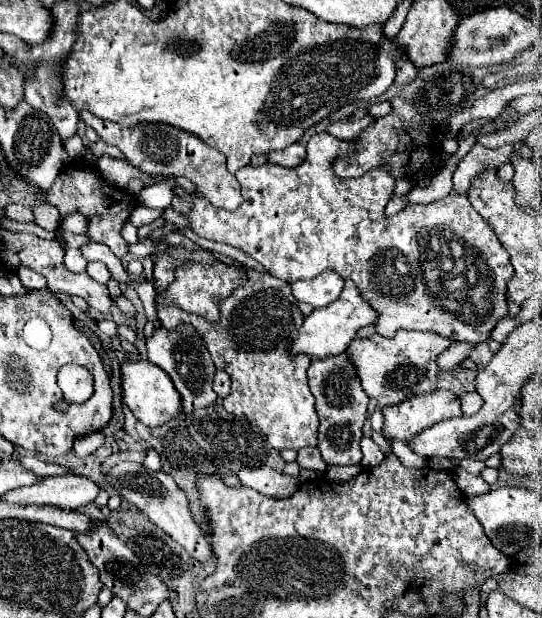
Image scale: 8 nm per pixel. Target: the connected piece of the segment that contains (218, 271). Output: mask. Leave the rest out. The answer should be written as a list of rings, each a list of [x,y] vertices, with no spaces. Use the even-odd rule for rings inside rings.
[[[187,261],[187,263],[177,265],[173,283],[163,293],[155,295],[155,301],[161,303],[161,305],[173,303],[173,305],[177,305],[179,309],[183,309],[187,313],[197,313],[197,315],[205,317],[207,321],[217,321],[221,299],[229,297],[245,279],[247,279],[247,271],[243,267],[227,265],[227,263],[221,263],[221,261],[215,261],[213,265]]]

